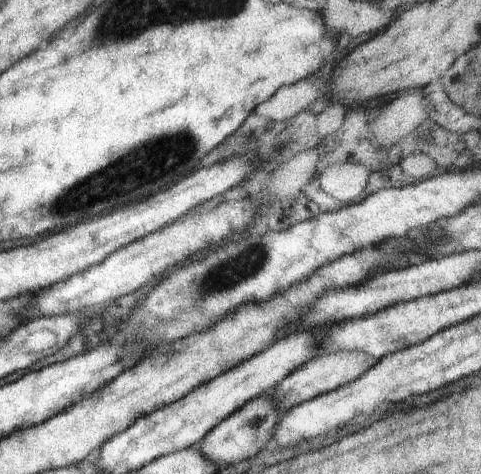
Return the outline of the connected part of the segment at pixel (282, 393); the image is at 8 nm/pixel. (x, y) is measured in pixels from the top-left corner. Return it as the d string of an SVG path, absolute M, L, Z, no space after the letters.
M336 350L330 353L325 352L288 374L278 387L267 395L284 407L296 407L305 401L321 397L357 380L371 368L372 362L363 351Z

